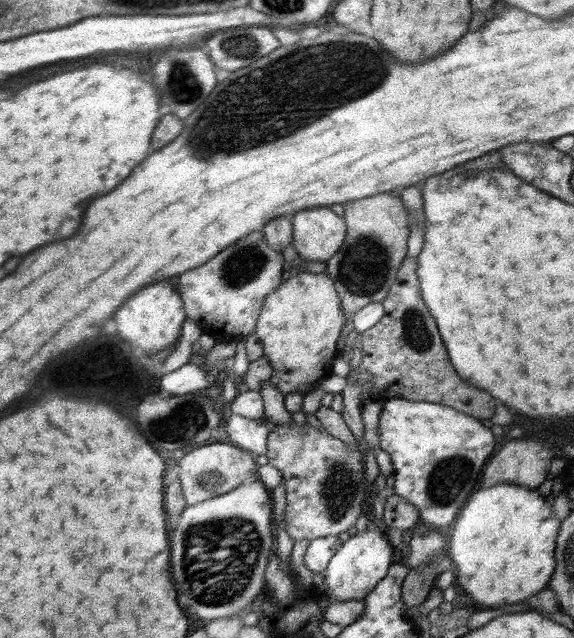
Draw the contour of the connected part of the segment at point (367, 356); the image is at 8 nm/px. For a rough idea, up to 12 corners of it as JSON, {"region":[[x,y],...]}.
{"region":[[409,253],[346,377],[366,400],[490,418],[454,372]]}

